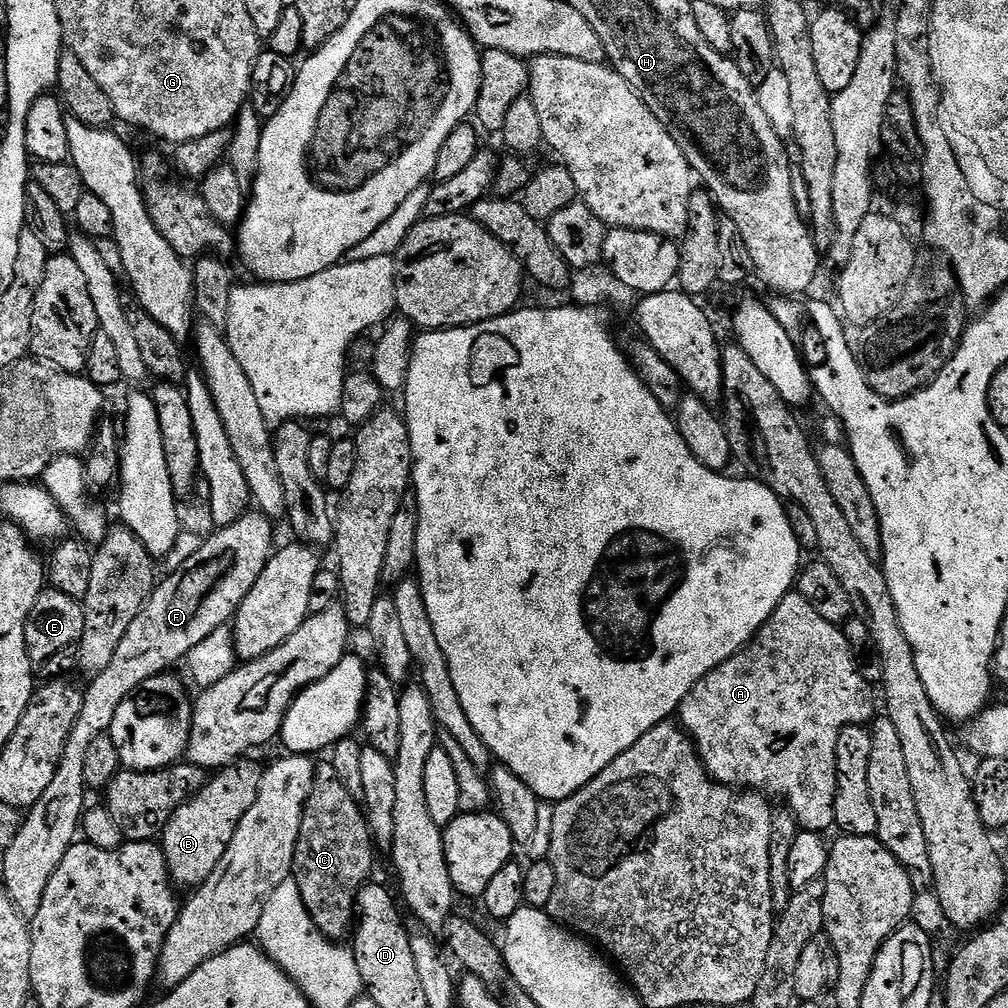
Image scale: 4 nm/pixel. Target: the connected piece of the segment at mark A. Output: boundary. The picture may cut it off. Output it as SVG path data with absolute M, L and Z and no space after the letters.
M793 590L782 598L782 602L778 602L774 614L766 618L764 625L752 635L751 640L740 651L734 653L726 662L722 662L722 666L710 670L710 674L706 674L706 678L702 678L693 686L690 694L686 694L678 709L678 723L696 745L704 769L716 783L733 790L763 790L769 797L785 796L788 799L787 811L792 813L803 831L824 834L827 833L828 827L831 829L836 823L834 802L838 786L838 734L842 734L846 726L867 725L877 715L878 700L877 697L876 700L872 697L872 688L873 685L864 677L861 665L852 652L850 642L846 642L843 627L826 622L826 618L822 618L822 614L818 614L818 610L814 610L814 606L810 606L810 602L802 598L799 590Z

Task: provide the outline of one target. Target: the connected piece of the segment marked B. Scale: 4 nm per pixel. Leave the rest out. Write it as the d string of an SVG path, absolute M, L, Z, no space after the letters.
M244 758L239 762L221 768L185 802L178 806L172 820L162 833L162 847L168 874L177 889L195 890L214 874L218 862L222 862L222 854L230 847L234 838L234 830L238 830L238 822L254 806L254 798L258 798L258 786L262 786L264 768L251 764Z

